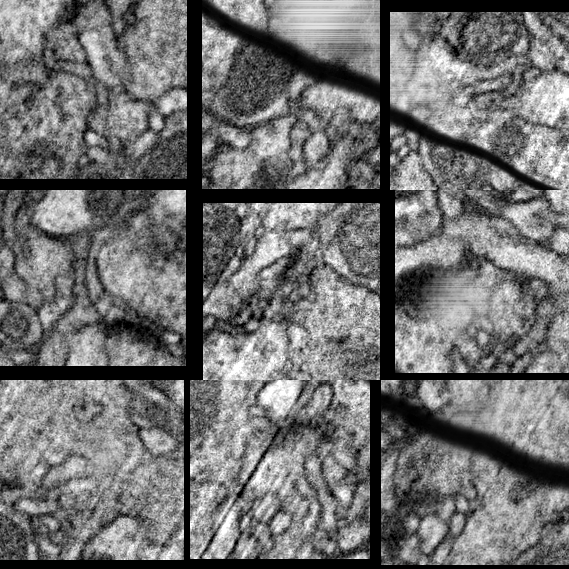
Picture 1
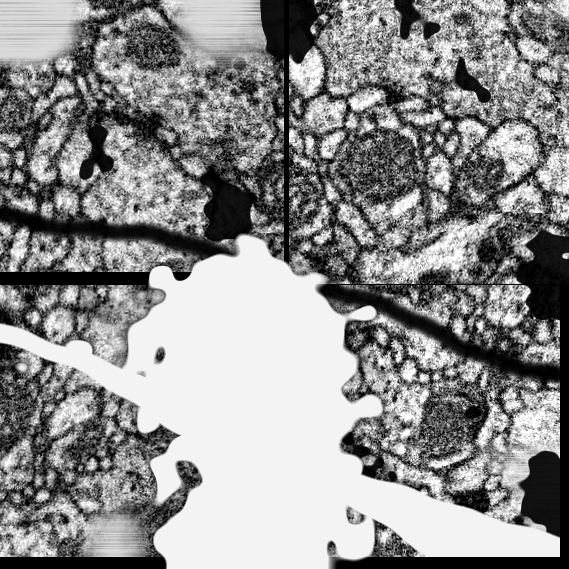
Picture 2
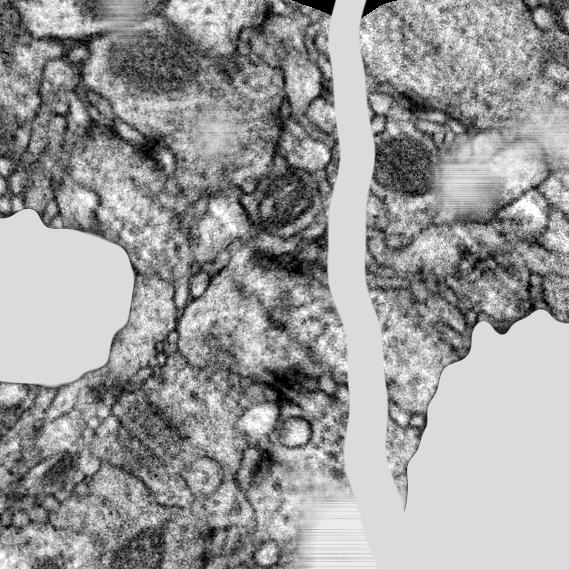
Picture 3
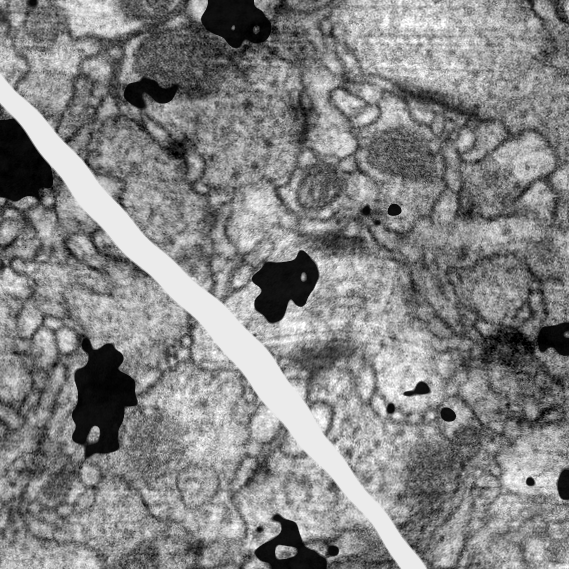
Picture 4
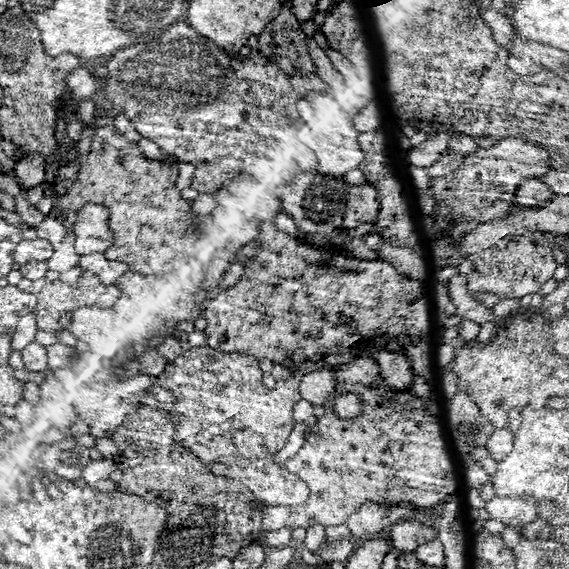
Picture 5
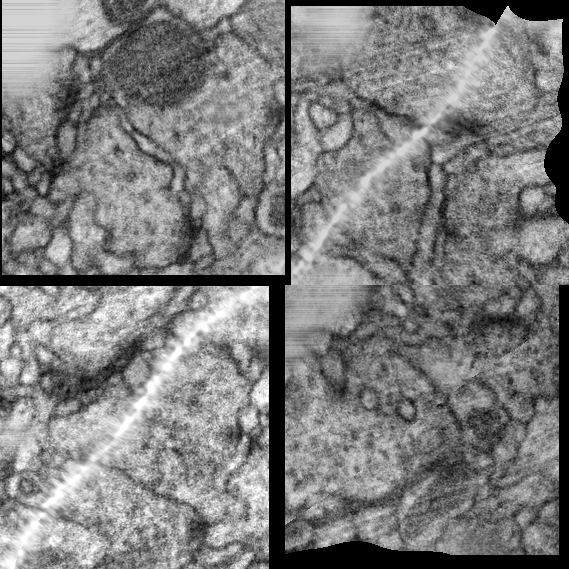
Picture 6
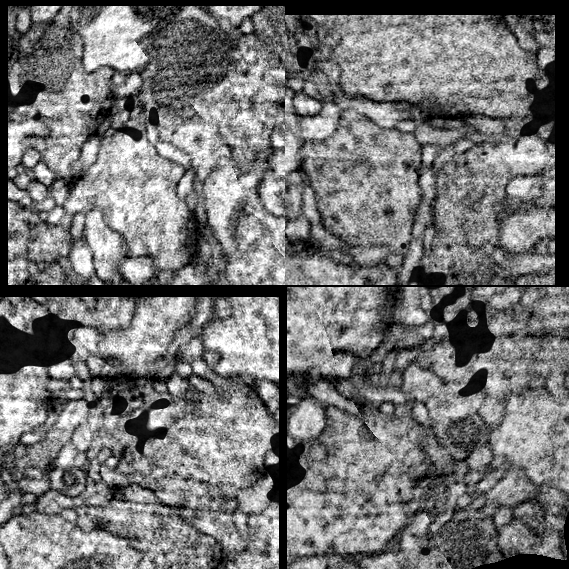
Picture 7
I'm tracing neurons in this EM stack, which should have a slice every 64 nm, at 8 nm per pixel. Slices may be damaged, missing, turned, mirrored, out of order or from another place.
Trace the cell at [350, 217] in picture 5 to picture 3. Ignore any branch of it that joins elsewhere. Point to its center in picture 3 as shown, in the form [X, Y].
[371, 211]

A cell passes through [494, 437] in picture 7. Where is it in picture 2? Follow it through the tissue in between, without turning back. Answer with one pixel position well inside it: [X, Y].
[553, 429]

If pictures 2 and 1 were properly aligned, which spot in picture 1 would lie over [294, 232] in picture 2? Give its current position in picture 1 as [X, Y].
[492, 63]

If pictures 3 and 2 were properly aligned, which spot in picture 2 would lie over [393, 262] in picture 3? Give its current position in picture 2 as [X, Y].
[405, 271]

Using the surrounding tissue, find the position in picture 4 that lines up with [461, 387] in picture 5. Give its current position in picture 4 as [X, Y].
[458, 397]

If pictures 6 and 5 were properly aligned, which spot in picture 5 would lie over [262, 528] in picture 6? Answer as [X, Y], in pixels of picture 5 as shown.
[325, 511]

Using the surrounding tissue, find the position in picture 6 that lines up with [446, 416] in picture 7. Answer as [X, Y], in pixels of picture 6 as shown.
[469, 404]

